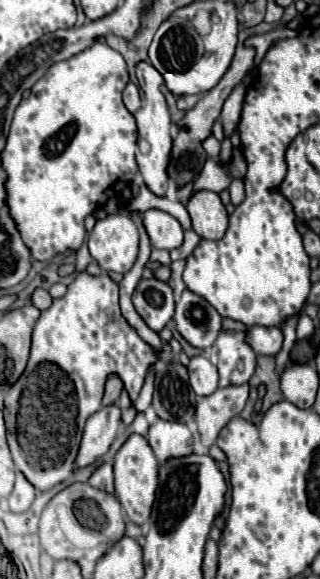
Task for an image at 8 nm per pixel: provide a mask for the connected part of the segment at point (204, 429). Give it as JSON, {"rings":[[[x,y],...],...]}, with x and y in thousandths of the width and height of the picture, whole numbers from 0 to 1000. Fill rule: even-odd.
{"rings":[[[778,661],[722,665],[703,672],[678,672],[653,686],[634,686],[616,696],[616,734],[628,748],[628,765],[659,772],[678,762],[678,748],[741,717],[753,717],[759,703],[778,689]]]}

